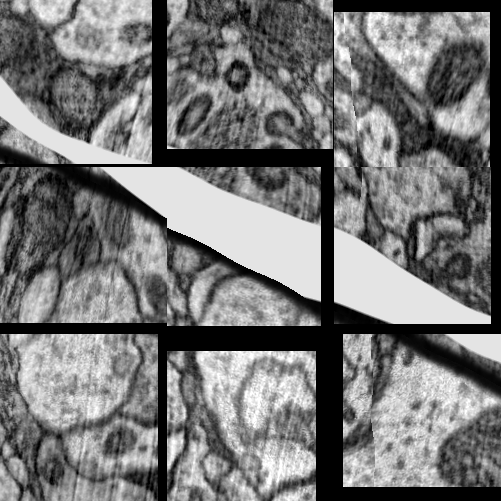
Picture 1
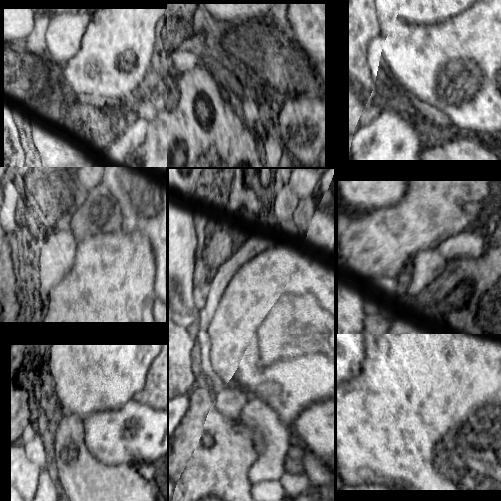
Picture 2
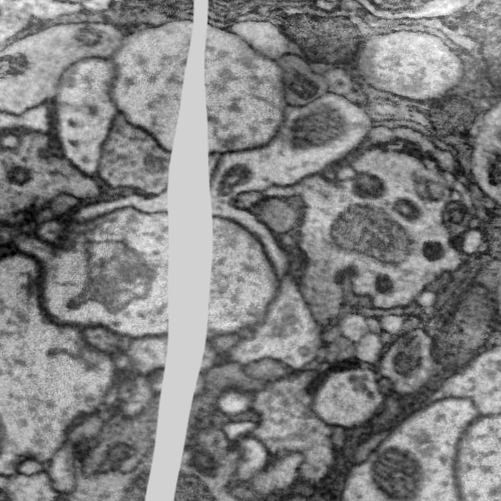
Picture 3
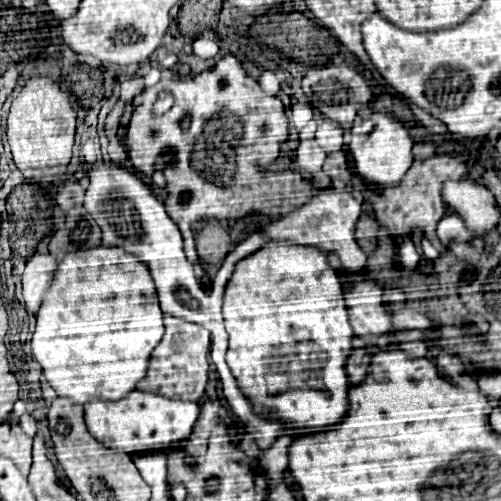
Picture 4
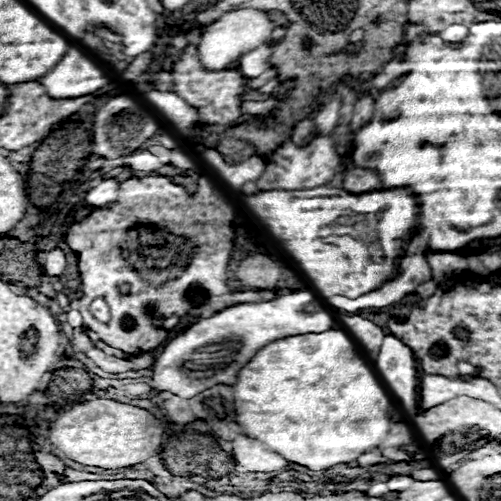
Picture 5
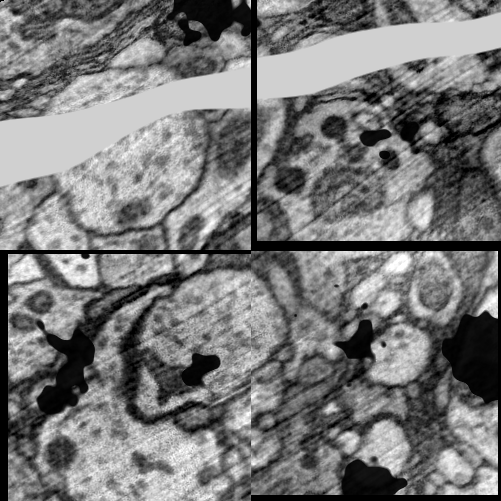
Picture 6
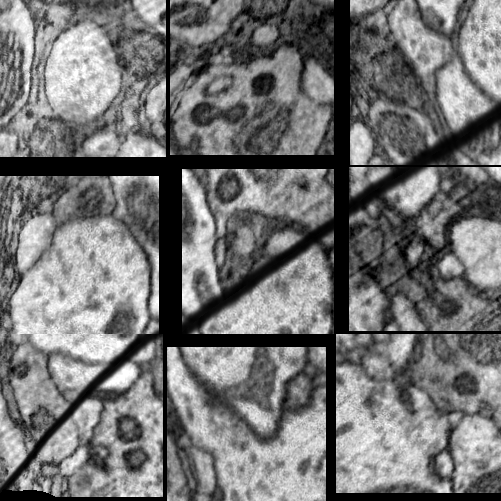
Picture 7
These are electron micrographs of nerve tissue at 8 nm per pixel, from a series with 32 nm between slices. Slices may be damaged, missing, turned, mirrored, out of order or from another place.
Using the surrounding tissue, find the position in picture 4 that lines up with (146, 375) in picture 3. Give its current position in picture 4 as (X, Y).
(389, 317)

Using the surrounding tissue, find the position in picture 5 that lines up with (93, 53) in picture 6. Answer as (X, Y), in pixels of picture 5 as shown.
(292, 485)

